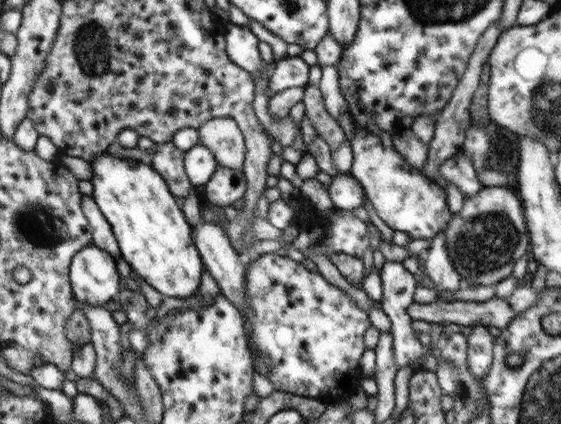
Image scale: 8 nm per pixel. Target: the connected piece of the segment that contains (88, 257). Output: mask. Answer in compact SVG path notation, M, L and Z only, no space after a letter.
M94 244L82 248L71 263L71 280L75 299L83 305L89 305L89 307L104 307L109 301L116 301L116 297L122 288L119 286L121 285L119 276L114 257L102 251L99 247L95 247Z

